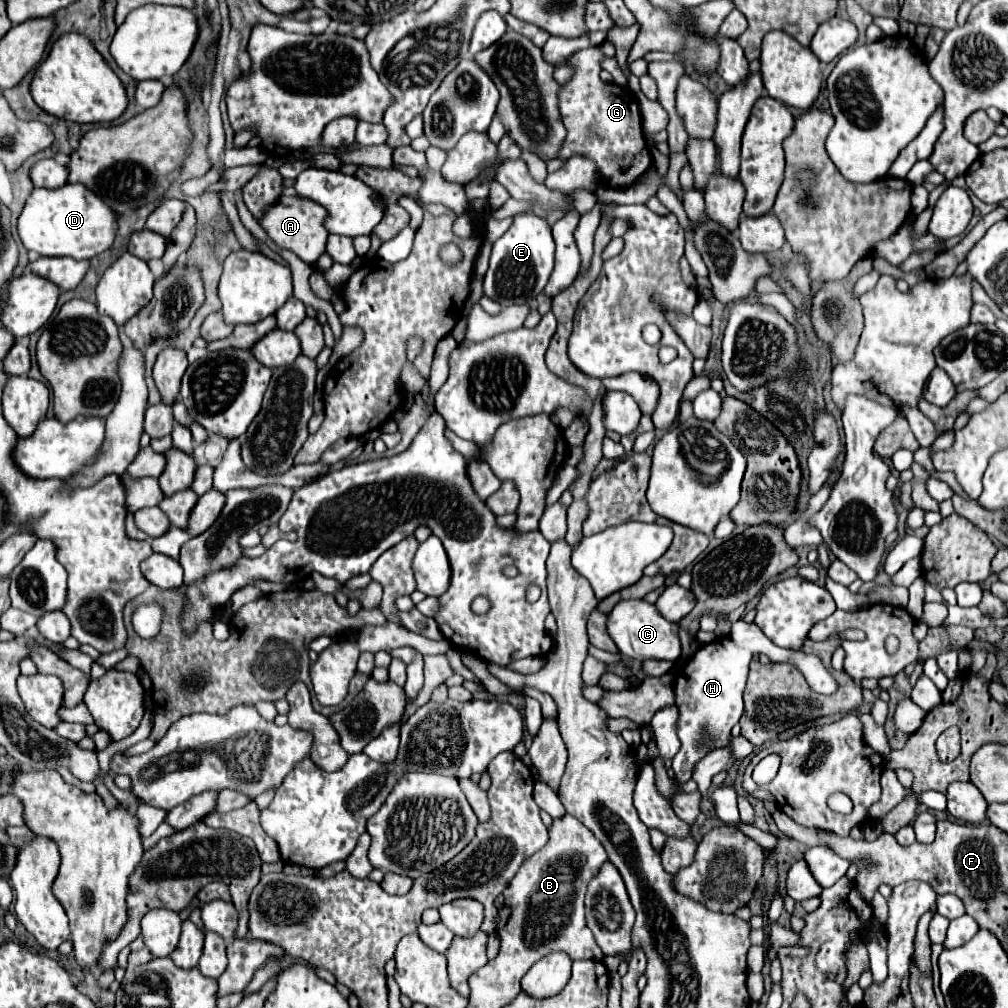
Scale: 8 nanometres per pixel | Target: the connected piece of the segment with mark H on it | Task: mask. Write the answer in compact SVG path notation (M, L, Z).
M737 620L729 636L721 636L709 644L703 644L675 678L673 690L675 690L675 704L679 708L679 718L675 728L681 740L681 750L673 758L673 772L679 782L687 782L691 778L691 770L695 762L701 760L709 750L727 746L731 728L739 722L743 714L743 688L747 682L749 664L759 654L765 654L771 662L795 664L809 680L809 686L813 686L813 690L819 694L831 694L837 690L837 682L823 668L817 656L779 648L771 640L767 640L755 624Z

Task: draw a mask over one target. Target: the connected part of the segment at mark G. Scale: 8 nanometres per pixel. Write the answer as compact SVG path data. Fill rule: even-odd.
M601 48L579 50L567 60L567 66L573 68L573 76L559 90L559 112L567 128L567 138L557 158L585 156L595 162L603 182L611 182L613 188L627 188L649 170L653 158L643 136L637 98L629 90L617 84L605 84L599 78L603 60L605 54Z

